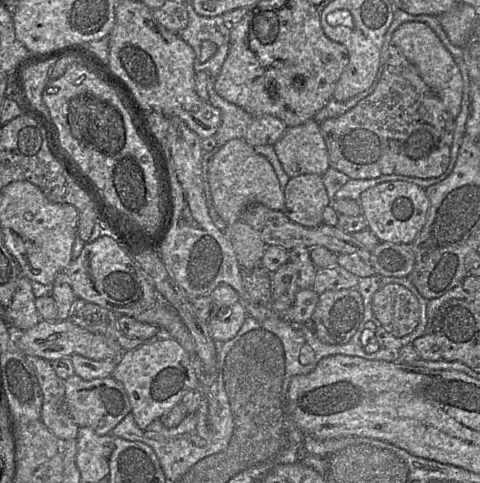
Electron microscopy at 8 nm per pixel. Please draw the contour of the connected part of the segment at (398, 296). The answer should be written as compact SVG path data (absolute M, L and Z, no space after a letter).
M396 283L383 285L375 292L372 311L381 326L397 338L410 334L422 315L417 297L406 287Z

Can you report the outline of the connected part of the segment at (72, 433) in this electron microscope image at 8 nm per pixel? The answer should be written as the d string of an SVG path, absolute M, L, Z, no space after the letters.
M37 356L26 357L35 370L43 394L40 421L56 437L75 439L79 426L68 413L64 380L56 374L50 361Z

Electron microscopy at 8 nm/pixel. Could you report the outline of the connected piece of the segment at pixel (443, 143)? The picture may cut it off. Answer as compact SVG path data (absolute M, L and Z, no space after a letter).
M390 45L374 92L344 114L324 120L320 123L320 131L326 144L330 167L350 179L372 179L388 174L427 179L439 177L449 165L454 121L455 118L424 82L417 68L396 46Z

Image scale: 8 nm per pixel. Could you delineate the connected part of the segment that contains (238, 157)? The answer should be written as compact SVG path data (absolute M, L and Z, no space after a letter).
M233 139L219 147L208 163L208 170L214 207L227 225L240 220L245 209L254 203L284 212L284 189L280 186L272 165L245 139Z

